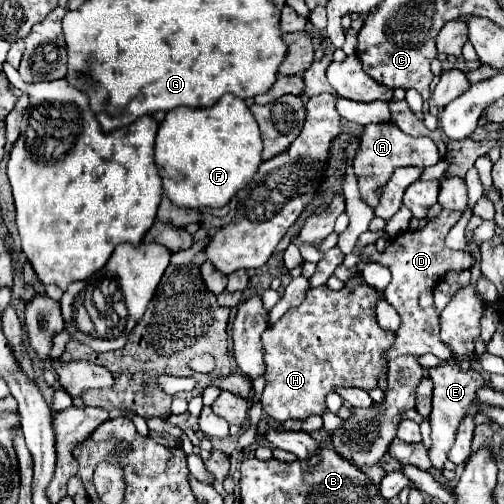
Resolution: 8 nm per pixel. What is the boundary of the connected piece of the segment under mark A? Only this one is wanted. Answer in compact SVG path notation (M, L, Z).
M394 122L364 126L362 136L360 136L360 148L354 156L354 172L356 172L356 178L358 178L358 190L360 190L362 200L370 208L376 208L378 200L380 200L378 188L382 188L390 180L392 172L398 166L422 166L420 158L424 158L424 166L434 166L440 160L438 148L430 138L408 136Z

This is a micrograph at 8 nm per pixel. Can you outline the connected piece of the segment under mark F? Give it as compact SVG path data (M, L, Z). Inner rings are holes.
M224 94L214 106L190 110L186 106L166 112L154 148L154 162L162 178L162 190L180 208L222 208L254 178L260 166L262 138L258 122L244 100Z

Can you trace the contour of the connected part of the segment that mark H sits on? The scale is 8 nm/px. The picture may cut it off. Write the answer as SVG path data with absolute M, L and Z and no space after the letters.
M362 274L352 276L342 290L334 292L328 286L308 290L300 306L290 308L276 324L268 326L262 334L264 344L264 362L266 362L266 388L262 392L260 404L264 412L276 422L286 422L290 418L304 420L308 416L322 416L326 408L326 396L334 388L362 388L372 392L378 386L378 378L388 372L386 352L394 342L394 332L380 328L376 320L376 304L380 302L382 292L364 282Z

